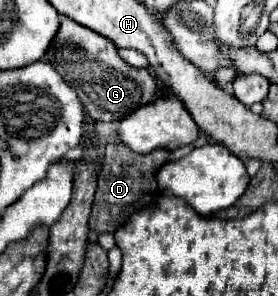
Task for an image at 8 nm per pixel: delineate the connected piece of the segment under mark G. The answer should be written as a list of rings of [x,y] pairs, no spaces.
[[[60,16],[60,28],[46,50],[46,60],[78,94],[94,124],[104,126],[104,130],[98,130],[100,148],[110,142],[120,142],[116,132],[120,120],[130,116],[130,112],[136,112],[140,106],[150,104],[156,92],[156,78],[152,78],[148,70],[130,68],[130,64],[118,56],[118,48],[112,40],[84,28],[68,16]]]

